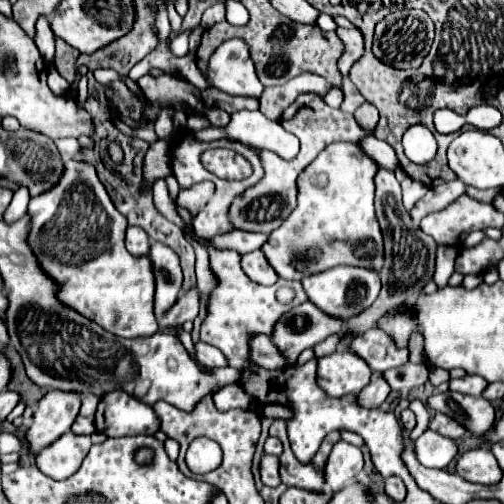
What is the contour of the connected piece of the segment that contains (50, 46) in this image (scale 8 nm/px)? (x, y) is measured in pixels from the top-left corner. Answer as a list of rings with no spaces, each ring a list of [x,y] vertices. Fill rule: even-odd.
[[[41,17],[37,21],[37,35],[35,35],[35,45],[41,51],[43,59],[51,65],[53,63],[53,55],[55,55],[55,35],[49,31],[49,21],[45,17]]]

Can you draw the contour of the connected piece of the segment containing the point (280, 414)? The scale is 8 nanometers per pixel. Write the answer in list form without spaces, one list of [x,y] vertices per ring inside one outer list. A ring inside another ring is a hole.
[[[265,405],[263,407],[263,415],[265,417],[273,417],[273,419],[291,419],[291,409],[281,407],[281,405]]]

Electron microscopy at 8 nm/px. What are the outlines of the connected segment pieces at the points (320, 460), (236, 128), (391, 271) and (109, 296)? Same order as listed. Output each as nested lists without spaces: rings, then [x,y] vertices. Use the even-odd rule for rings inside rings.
[[[275,421],[269,429],[269,435],[275,435],[283,443],[283,453],[279,457],[279,461],[281,461],[281,467],[279,467],[281,483],[285,483],[287,487],[305,489],[305,491],[311,491],[311,493],[323,493],[325,463],[327,463],[327,457],[329,457],[333,445],[341,439],[339,433],[333,431],[323,439],[323,443],[321,443],[317,455],[313,457],[311,465],[301,465],[295,459],[291,445],[289,445],[289,439],[287,439],[287,425],[283,421]]]
[[[235,111],[227,127],[205,127],[191,135],[197,141],[231,137],[257,149],[269,149],[285,161],[291,161],[299,153],[299,139],[287,133],[279,121],[267,119],[261,111]]]
[[[379,169],[375,175],[375,213],[377,213],[383,239],[385,239],[385,267],[381,271],[381,283],[383,283],[381,295],[369,309],[357,315],[357,319],[349,321],[351,335],[345,337],[341,345],[347,345],[353,335],[373,327],[393,307],[417,297],[419,291],[425,287],[425,283],[431,281],[433,277],[435,241],[413,225],[413,221],[409,219],[409,213],[403,209],[403,203],[401,203],[401,185],[395,179],[395,175],[387,169]]]
[[[65,161],[61,183],[29,201],[29,235],[27,243],[37,257],[39,267],[61,283],[57,299],[95,321],[117,337],[151,337],[159,331],[153,315],[155,279],[149,257],[133,257],[125,249],[125,217],[117,213],[95,167],[81,161]],[[63,203],[65,203],[65,237],[63,237]],[[69,239],[91,239],[91,247],[67,243]]]

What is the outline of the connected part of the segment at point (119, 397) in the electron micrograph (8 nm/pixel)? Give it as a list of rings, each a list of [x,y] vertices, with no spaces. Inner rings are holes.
[[[111,391],[105,393],[99,401],[95,427],[107,437],[123,437],[153,435],[159,429],[159,423],[153,409],[141,399],[125,391]]]

